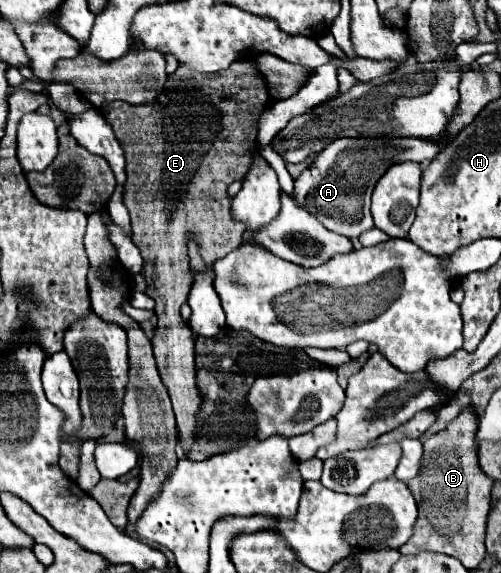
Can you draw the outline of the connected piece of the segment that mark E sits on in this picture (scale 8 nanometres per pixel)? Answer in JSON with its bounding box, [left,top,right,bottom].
[100,60,266,454]

